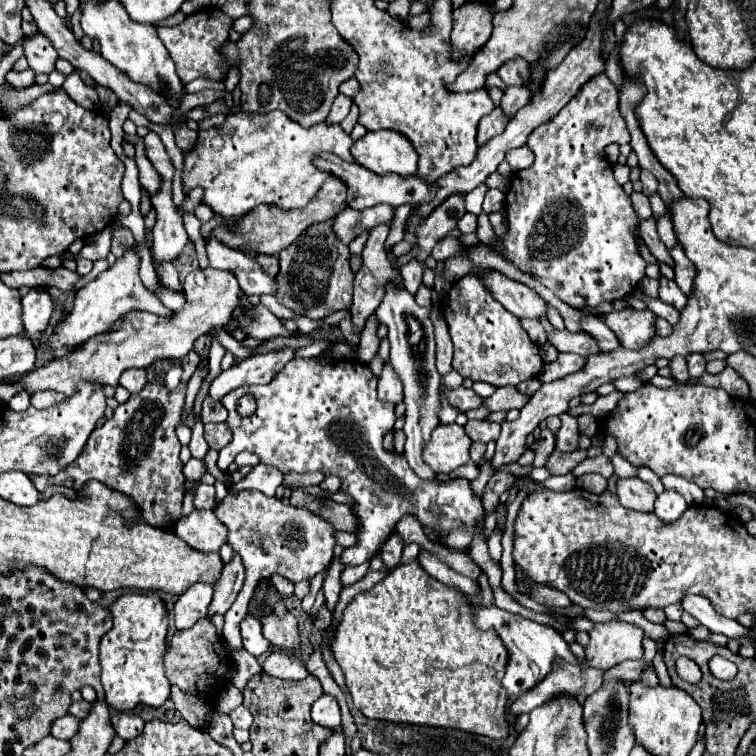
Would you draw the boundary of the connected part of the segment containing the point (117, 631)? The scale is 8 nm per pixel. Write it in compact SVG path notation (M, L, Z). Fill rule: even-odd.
M126 594L110 606L114 626L100 642L100 664L102 664L102 686L106 692L106 702L118 712L132 710L136 704L150 708L162 708L168 694L168 684L164 684L164 652L166 652L166 632L168 616L164 624L164 604L158 594Z

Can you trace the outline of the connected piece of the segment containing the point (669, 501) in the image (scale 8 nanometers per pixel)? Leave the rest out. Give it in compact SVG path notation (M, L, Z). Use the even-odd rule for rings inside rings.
M666 490L666 492L662 492L662 494L658 496L654 514L656 514L664 524L670 524L670 522L676 522L676 520L684 514L686 508L688 508L688 504L684 502L684 498L682 498L680 494Z

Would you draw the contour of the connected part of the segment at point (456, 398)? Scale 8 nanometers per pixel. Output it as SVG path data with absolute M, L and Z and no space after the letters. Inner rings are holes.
M464 386L456 388L456 390L444 390L446 396L448 396L448 402L458 410L458 412L466 412L470 408L482 408L484 406L484 400L474 392L474 390L468 390Z

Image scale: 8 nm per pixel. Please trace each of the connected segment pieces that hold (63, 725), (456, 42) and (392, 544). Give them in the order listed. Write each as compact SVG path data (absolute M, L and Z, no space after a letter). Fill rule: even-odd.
M66 714L64 718L58 718L58 720L52 724L52 728L50 728L50 734L52 734L54 738L68 740L68 736L76 732L78 724L80 724L80 722L78 722L74 716L68 716L68 714Z
M464 4L462 8L452 12L452 60L472 58L490 38L492 32L492 16L484 4Z
M392 534L386 544L382 546L382 560L384 564L392 570L400 564L400 558L402 558L402 550L404 550L404 540L398 536L398 534Z

